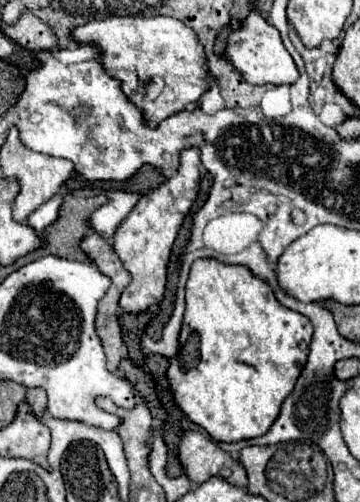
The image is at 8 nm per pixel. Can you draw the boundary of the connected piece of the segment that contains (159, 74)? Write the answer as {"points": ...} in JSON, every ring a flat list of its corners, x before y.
{"points":[[108,17,104,21,90,21,82,27,76,27,72,31,72,39,76,43,88,43,98,49,104,71,120,81,124,95,142,111,144,123,148,127,156,127,162,119,182,111,188,103,198,103,200,95,208,89,204,83,204,49,200,43,196,43,194,31,186,29,172,17]]}

